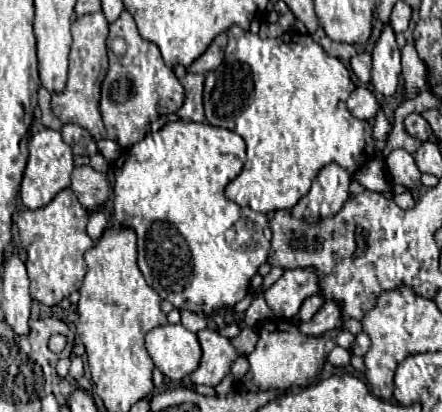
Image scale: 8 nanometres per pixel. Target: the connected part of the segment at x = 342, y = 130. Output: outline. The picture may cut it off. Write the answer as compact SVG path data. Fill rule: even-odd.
M237 25L227 29L227 49L225 61L219 69L207 73L205 77L205 117L211 125L235 131L243 137L247 145L247 163L243 171L225 187L225 197L237 205L249 205L253 211L271 213L277 209L291 209L303 195L307 195L315 175L327 163L339 163L349 171L357 171L369 159L373 159L371 125L367 121L351 117L345 107L347 97L355 89L347 67L329 57L311 35L285 33L277 39L263 39L251 31L243 31Z

